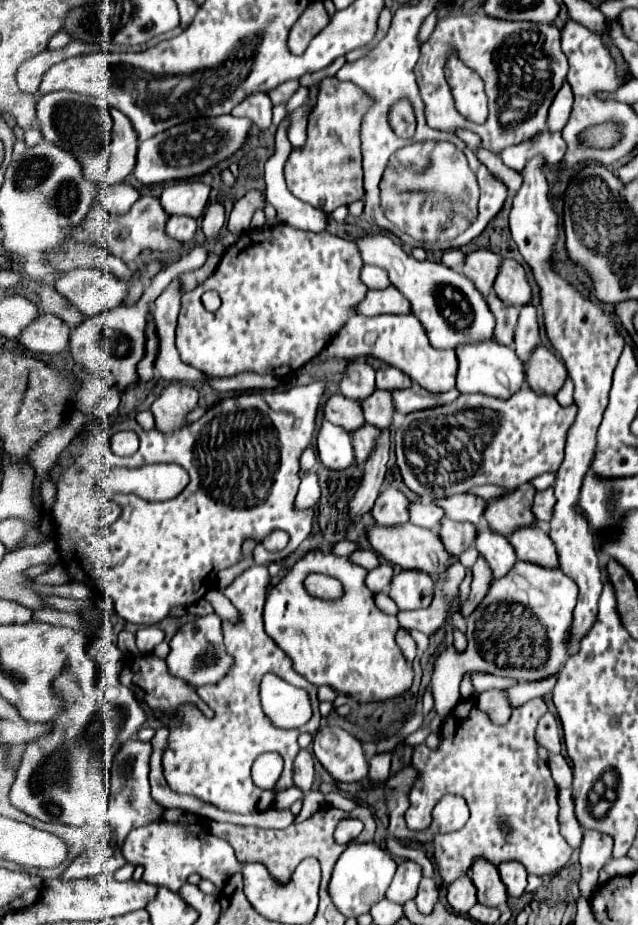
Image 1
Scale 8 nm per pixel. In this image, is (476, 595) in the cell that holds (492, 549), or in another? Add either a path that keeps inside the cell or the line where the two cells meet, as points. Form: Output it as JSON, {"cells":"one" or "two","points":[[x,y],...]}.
{"cells":"two","points":[[480,557],[484,557],[485,559],[487,559],[489,565],[491,566],[492,572],[494,573],[495,579]]}

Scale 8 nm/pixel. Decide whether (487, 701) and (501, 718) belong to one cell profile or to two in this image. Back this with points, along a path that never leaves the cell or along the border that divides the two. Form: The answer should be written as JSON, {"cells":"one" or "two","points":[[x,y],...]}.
{"cells":"one","points":[[499,706]]}

